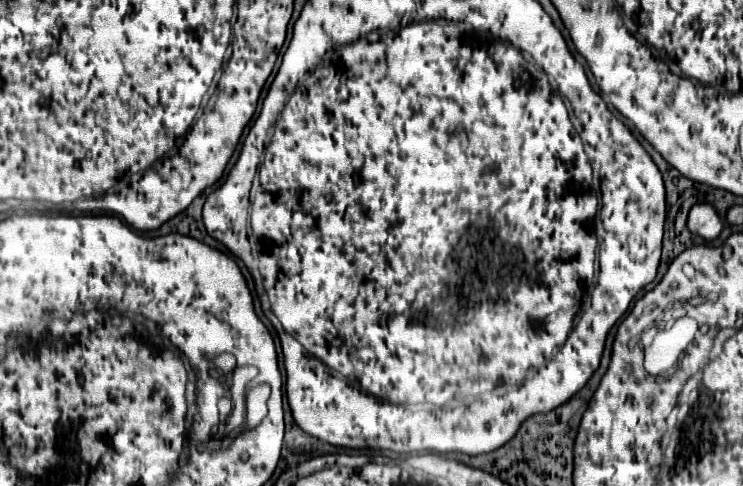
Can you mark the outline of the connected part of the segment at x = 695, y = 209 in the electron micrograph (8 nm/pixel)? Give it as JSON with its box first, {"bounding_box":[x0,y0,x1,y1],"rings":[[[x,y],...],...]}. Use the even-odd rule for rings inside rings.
{"bounding_box":[688,204,722,240],"rings":[[[694,204],[688,216],[688,228],[692,234],[702,236],[704,240],[716,240],[722,232],[722,220],[712,204]]]}

